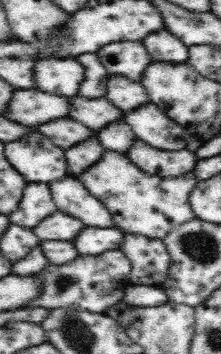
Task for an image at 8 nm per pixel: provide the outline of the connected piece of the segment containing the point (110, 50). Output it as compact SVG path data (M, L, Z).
M142 41L109 43L96 55L111 74L123 74L135 82L140 82L142 72L153 61Z

